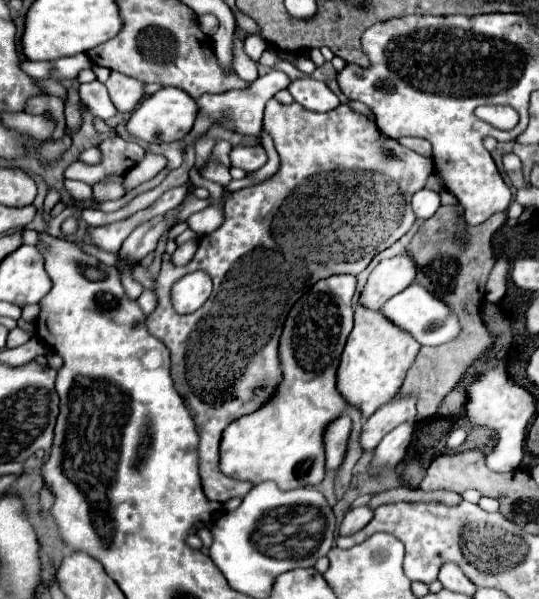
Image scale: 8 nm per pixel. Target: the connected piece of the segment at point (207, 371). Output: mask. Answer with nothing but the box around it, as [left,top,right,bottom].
[146,98,434,502]

